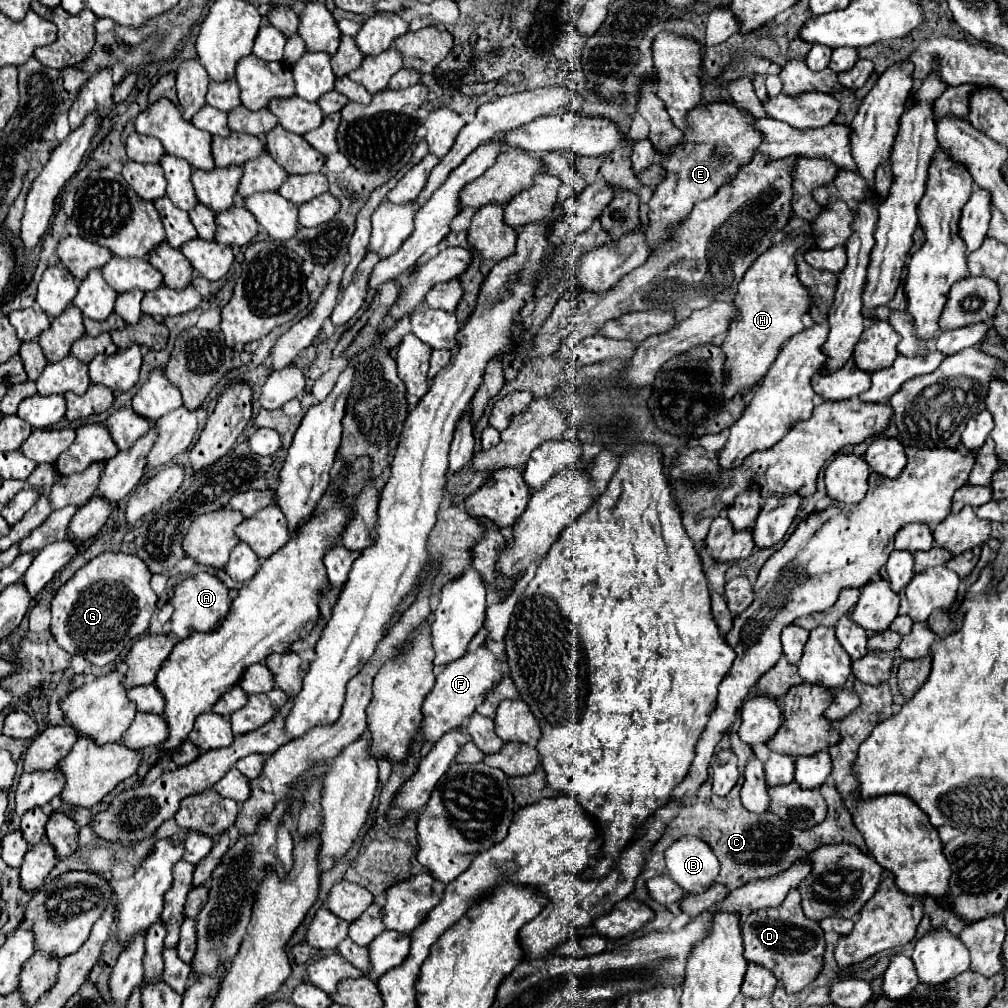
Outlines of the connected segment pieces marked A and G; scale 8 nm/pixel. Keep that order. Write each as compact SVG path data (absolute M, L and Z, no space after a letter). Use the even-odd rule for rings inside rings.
M198 572L184 580L178 580L168 596L170 596L168 604L174 606L174 614L170 618L172 632L178 640L184 640L196 632L212 632L214 628L220 626L220 622L230 610L228 588L214 574L208 572Z
M102 552L100 556L92 558L88 564L84 564L76 574L62 584L54 598L52 598L52 622L50 632L60 648L64 648L70 654L80 654L88 662L96 666L110 666L114 664L124 650L130 648L130 644L136 640L138 634L144 634L150 624L150 616L156 608L156 592L150 586L150 570L148 566L132 554L124 552Z

